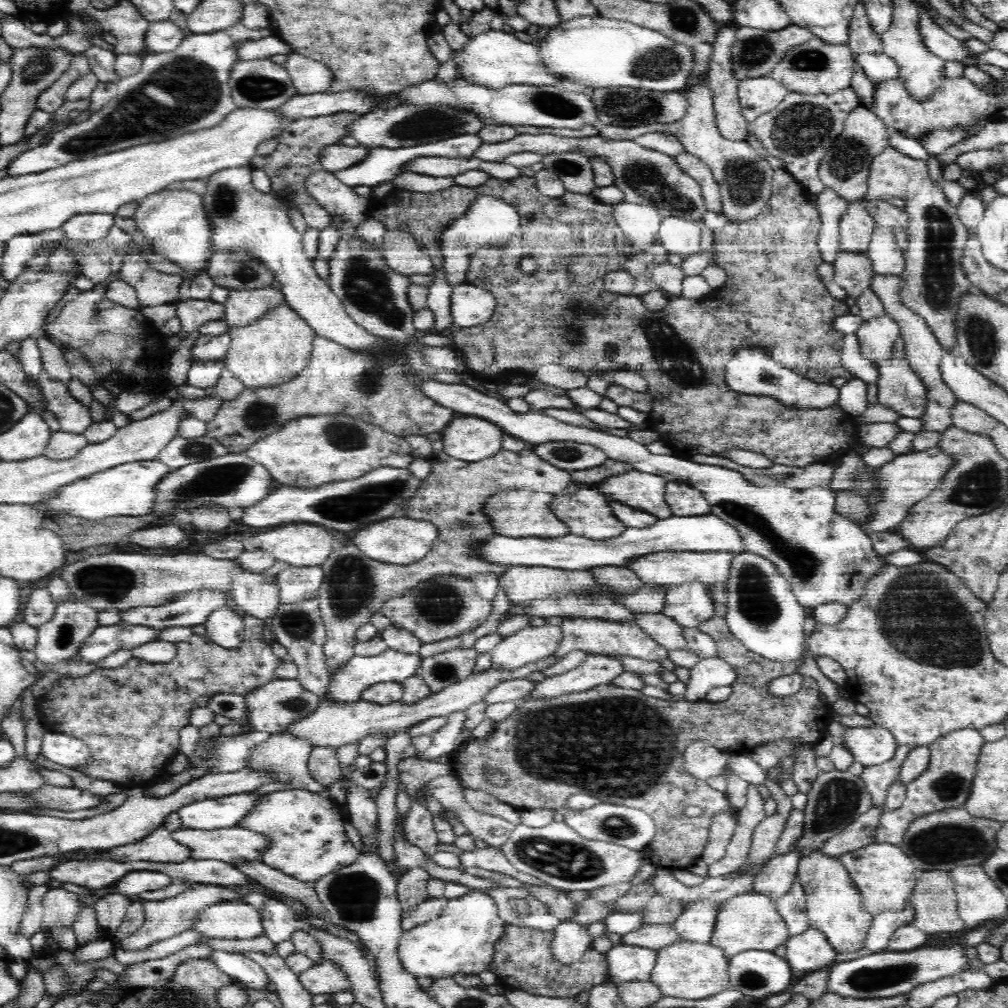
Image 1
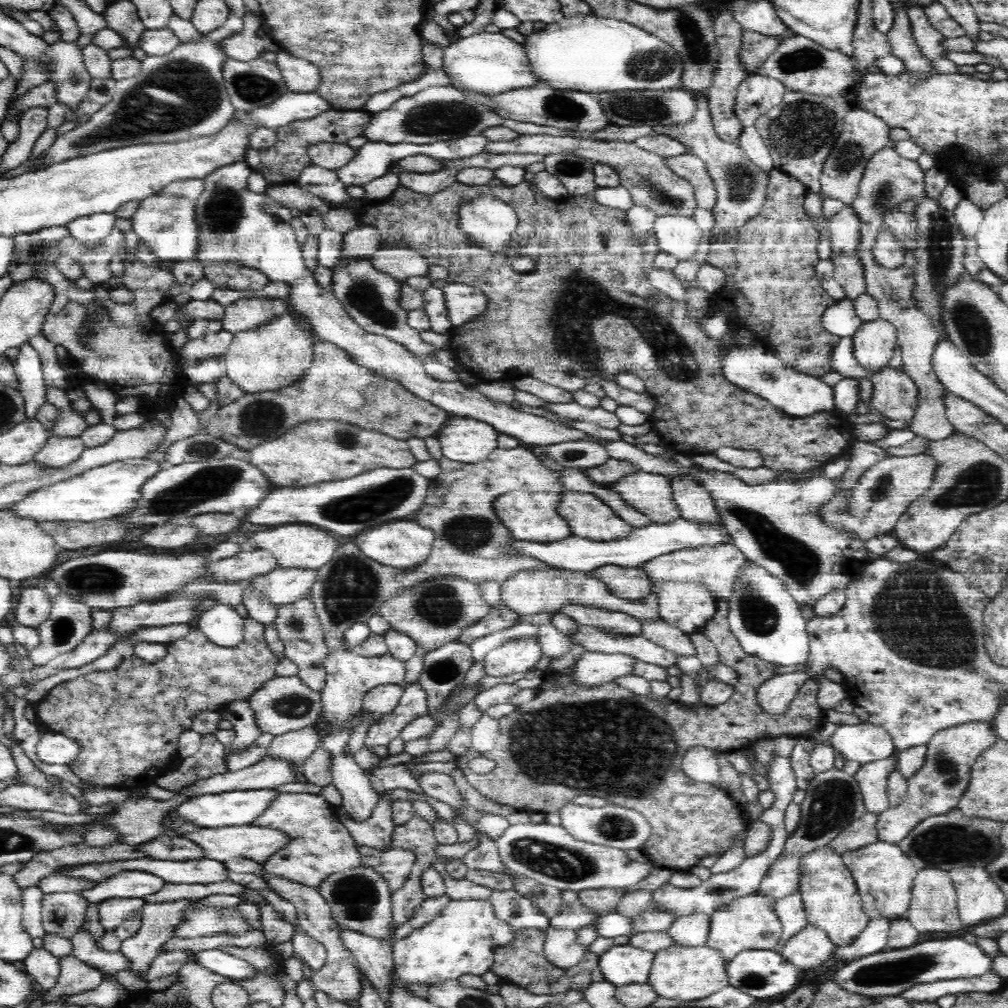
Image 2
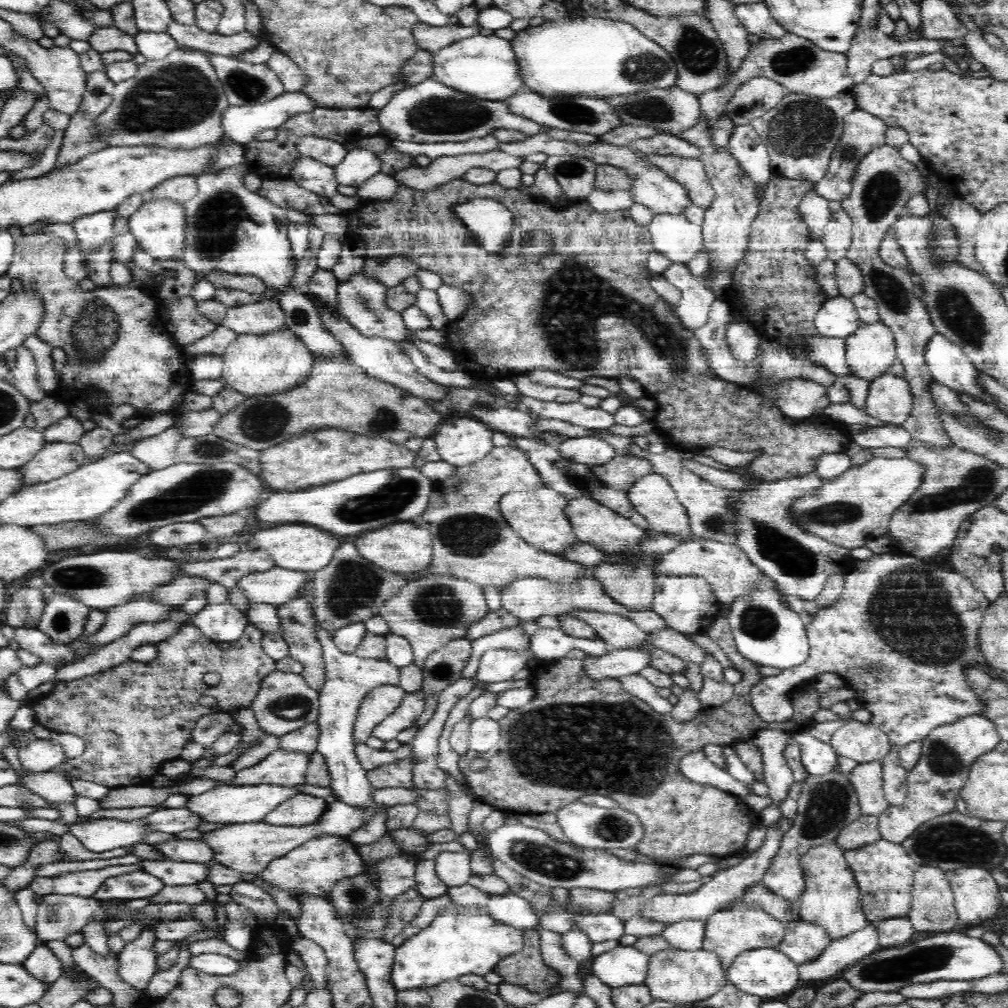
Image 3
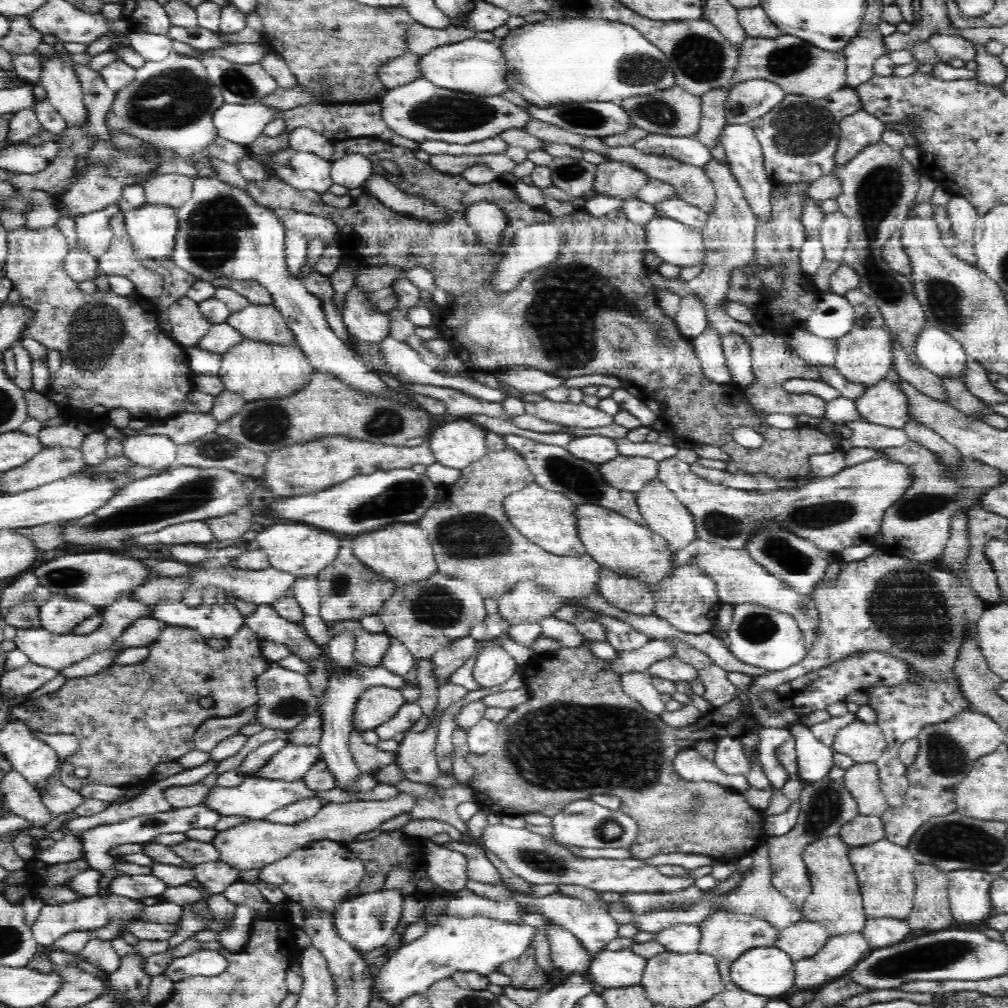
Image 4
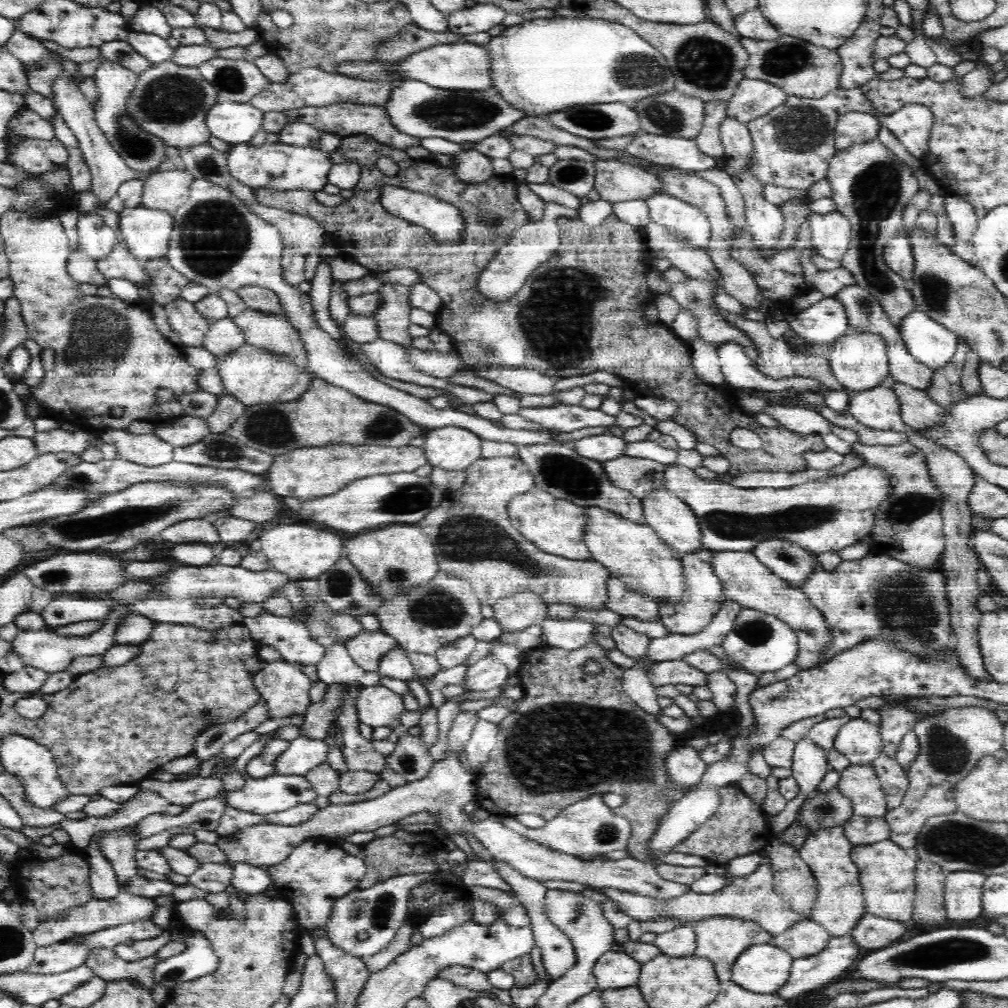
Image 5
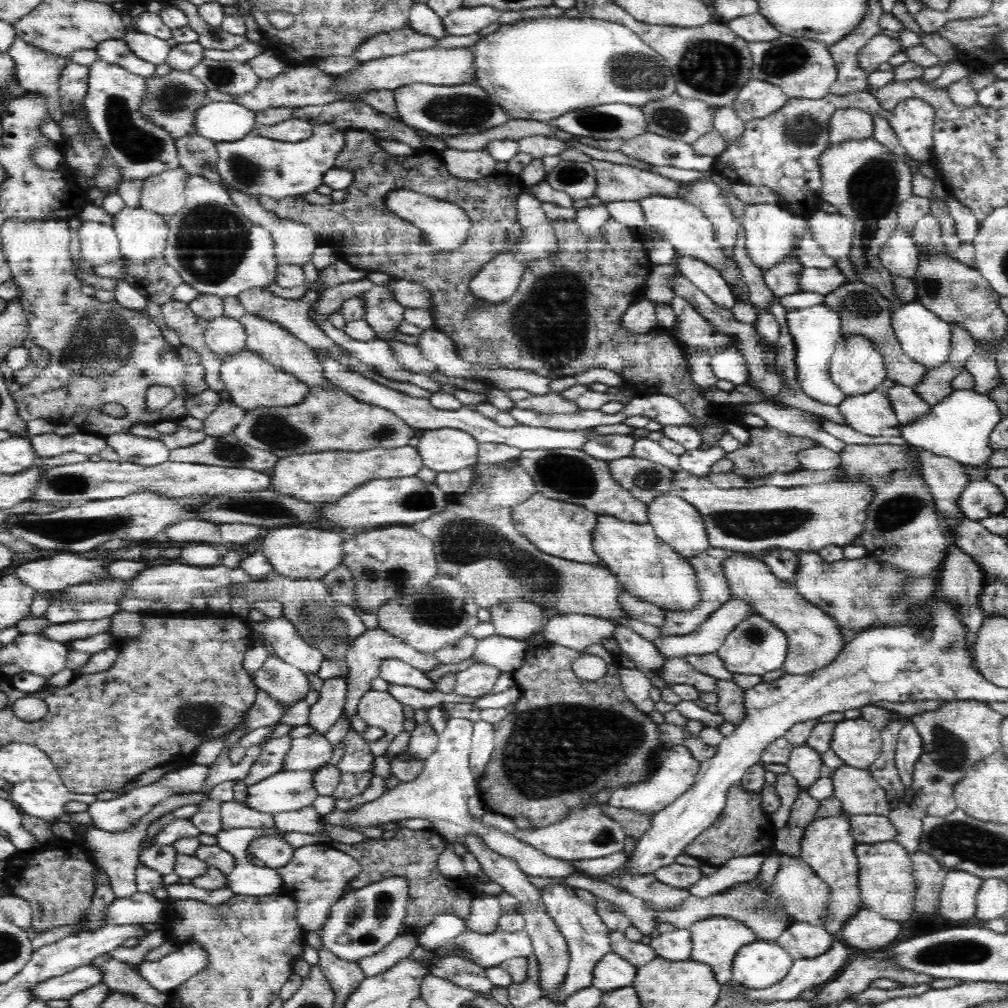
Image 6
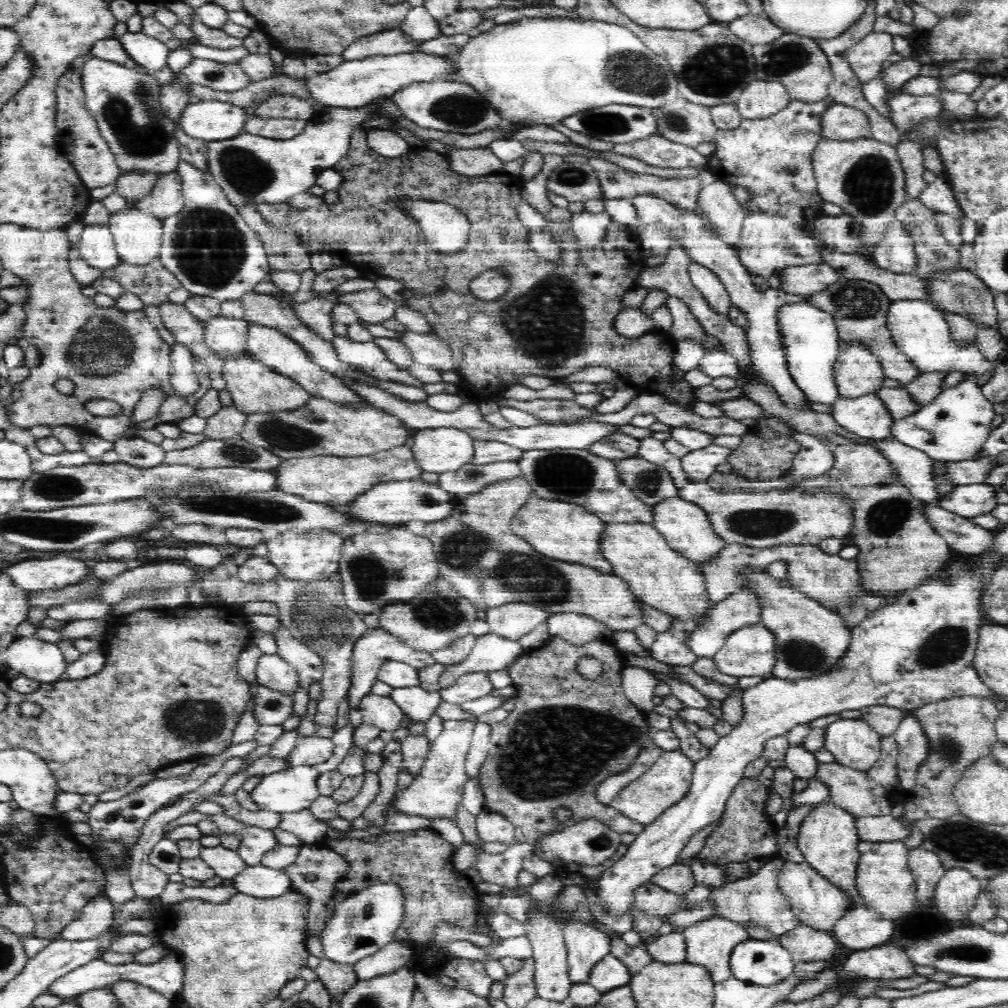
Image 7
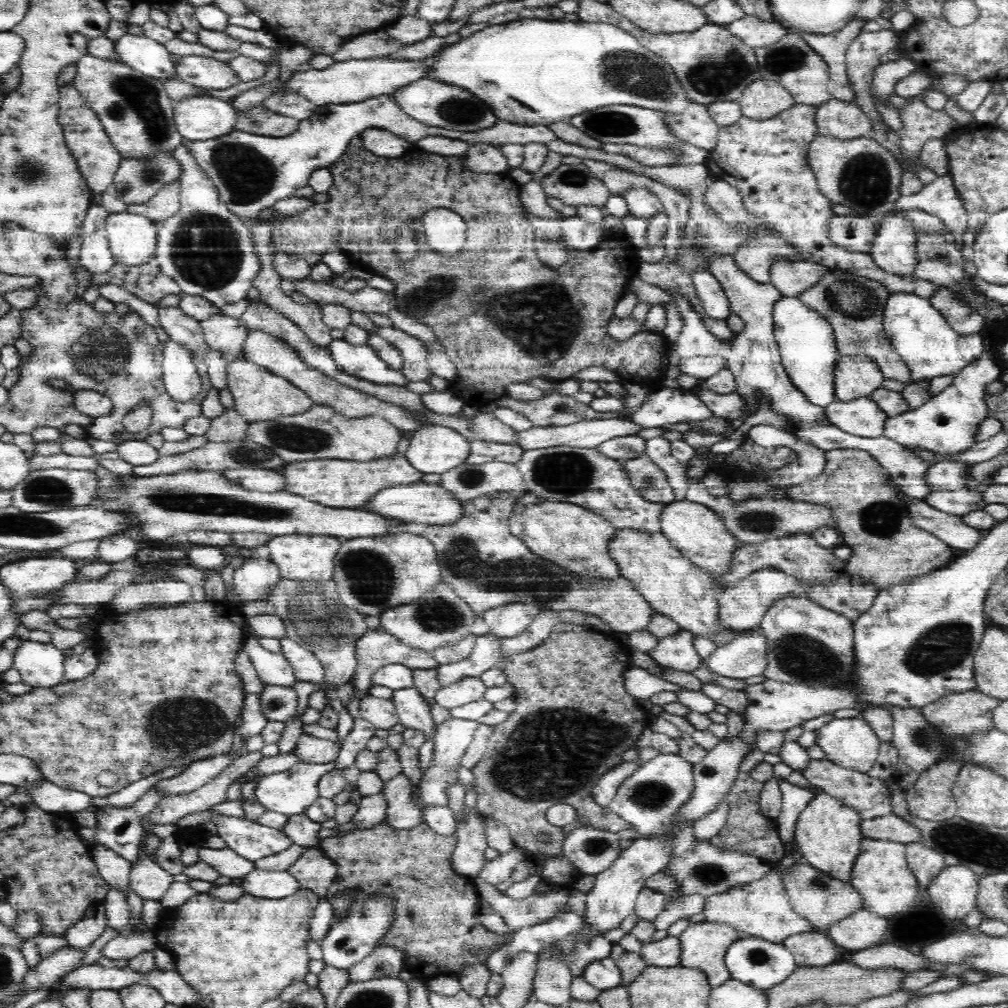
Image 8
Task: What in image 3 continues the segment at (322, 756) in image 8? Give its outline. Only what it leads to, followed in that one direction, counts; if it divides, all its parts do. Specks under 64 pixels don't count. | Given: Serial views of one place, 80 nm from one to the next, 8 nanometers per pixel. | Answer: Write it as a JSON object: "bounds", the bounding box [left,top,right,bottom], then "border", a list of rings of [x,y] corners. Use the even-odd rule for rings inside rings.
{"bounds":[212,750,310,788],"border":[[[276,750],[256,767],[237,771],[228,781],[212,780],[212,788],[298,786],[305,784],[310,754]]]}

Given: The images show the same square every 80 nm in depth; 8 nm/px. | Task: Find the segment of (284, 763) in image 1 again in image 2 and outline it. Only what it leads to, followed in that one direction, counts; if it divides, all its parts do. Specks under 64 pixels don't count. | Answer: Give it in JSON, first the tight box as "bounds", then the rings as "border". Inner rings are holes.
{"bounds":[266,726,320,784],"border":[[[308,726],[305,729],[274,736],[266,756],[272,759],[284,759],[284,762],[290,763],[292,770],[297,772],[297,783],[310,784],[304,777],[302,766],[320,744],[320,735],[316,734],[312,726]]]}

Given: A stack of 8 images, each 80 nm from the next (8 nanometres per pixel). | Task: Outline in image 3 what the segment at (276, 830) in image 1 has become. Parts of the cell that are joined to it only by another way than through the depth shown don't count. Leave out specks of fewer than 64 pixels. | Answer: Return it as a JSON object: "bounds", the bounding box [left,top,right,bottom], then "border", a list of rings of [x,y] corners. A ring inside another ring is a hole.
{"bounds":[260,794,365,899],"border":[[[300,794],[272,810],[262,822],[274,826],[310,827],[327,814],[328,804],[316,796]],[[322,834],[320,837],[310,838],[289,854],[270,861],[260,877],[284,892],[292,894],[299,891],[299,894],[328,899],[327,890],[338,880],[365,872],[365,863],[349,838],[339,834]]]}

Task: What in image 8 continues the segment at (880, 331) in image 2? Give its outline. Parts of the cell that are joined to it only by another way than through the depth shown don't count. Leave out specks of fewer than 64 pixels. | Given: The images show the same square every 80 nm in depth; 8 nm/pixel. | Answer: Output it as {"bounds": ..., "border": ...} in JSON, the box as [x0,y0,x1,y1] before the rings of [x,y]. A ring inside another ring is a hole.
{"bounds":[835,357,884,401],"border":[[[839,357],[835,369],[835,397],[848,401],[870,396],[872,391],[882,386],[884,380],[880,366],[868,357]]]}

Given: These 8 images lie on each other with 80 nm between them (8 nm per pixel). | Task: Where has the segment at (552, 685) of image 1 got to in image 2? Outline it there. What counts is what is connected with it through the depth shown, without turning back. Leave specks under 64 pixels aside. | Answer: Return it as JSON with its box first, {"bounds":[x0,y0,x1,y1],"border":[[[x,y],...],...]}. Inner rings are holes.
{"bounds":[572,651,638,686],"border":[[[585,651],[575,664],[572,681],[584,686],[615,682],[621,676],[632,674],[636,662],[638,659],[630,655]]]}

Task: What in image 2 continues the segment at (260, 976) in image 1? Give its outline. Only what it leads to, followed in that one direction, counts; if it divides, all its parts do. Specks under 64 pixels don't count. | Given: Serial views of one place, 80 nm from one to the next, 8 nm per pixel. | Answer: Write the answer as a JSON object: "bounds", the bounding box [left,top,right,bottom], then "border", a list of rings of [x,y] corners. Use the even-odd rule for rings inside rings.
{"bounds":[194,950,257,984],"border":[[[201,950],[195,954],[194,961],[216,974],[232,978],[235,982],[247,984],[257,969],[249,962],[226,954],[221,950]]]}

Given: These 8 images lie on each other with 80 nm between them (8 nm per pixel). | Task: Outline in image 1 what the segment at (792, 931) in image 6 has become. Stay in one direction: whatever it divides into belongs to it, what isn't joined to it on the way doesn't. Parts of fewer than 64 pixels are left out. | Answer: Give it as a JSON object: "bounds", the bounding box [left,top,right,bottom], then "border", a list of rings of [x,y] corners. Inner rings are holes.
{"bounds":[785,927,837,973],"border":[[[811,927],[806,932],[790,936],[786,942],[785,959],[791,968],[809,973],[830,965],[837,953],[824,932]]]}

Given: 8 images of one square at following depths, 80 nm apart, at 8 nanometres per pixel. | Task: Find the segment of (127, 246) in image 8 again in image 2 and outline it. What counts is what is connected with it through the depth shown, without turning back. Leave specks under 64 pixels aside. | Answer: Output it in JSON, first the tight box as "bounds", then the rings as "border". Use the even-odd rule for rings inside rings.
{"bounds":[130,192,199,261],"border":[[[160,192],[143,198],[130,219],[133,224],[132,230],[141,238],[142,246],[152,250],[154,255],[162,261],[195,260],[195,254],[199,250],[199,227],[198,220],[195,219],[195,201],[190,197]]]}

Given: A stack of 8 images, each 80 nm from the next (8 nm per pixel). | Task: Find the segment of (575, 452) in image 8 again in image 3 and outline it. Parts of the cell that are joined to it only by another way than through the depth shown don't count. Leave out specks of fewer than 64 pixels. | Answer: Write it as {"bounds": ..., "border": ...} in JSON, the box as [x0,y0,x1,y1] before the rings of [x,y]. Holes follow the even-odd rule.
{"bounds":[511,436,648,530],"border":[[[511,436],[511,438],[513,447],[522,449],[527,453],[530,464],[536,469],[546,487],[567,497],[594,497],[600,504],[607,505],[608,508],[611,508],[614,512],[620,514],[620,516],[630,519],[636,526],[645,530],[648,529],[648,521],[629,502],[626,491],[608,487],[592,473],[592,466],[574,463],[568,459],[561,458],[559,452],[557,452],[559,450],[557,446],[549,445],[543,441],[519,438],[518,436]]]}

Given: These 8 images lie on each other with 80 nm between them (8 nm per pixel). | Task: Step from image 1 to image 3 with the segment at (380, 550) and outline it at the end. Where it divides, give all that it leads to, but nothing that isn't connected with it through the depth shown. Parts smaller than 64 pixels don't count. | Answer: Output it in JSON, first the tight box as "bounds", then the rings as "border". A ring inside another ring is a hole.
{"bounds":[354,521,433,576],"border":[[[397,521],[385,525],[384,528],[366,531],[360,538],[354,540],[354,544],[366,560],[392,572],[406,573],[407,576],[412,576],[412,573],[427,567],[433,556],[433,536],[417,521]]]}

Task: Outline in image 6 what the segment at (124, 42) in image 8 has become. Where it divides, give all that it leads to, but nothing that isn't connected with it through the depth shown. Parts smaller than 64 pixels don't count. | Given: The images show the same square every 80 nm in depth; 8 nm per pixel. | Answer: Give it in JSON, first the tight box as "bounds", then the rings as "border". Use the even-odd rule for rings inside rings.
{"bounds":[121,29,172,65],"border":[[[134,29],[126,31],[126,34],[123,34],[121,39],[138,58],[156,65],[164,63],[168,52],[172,50],[166,40]]]}

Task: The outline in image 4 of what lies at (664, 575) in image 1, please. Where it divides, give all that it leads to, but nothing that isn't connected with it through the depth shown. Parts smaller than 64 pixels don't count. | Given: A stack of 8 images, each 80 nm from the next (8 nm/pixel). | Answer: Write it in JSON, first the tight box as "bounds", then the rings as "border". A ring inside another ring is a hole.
{"bounds":[672,538,820,648],"border":[[[697,538],[673,552],[672,566],[684,567],[688,563],[696,563],[699,570],[704,572],[717,587],[718,599],[723,603],[735,604],[764,604],[778,612],[785,611],[794,616],[803,632],[807,647],[812,648],[817,636],[817,624],[820,620],[815,601],[809,594],[800,594],[789,588],[781,580],[776,579],[762,565],[758,564],[746,549],[724,548],[722,545],[712,544],[711,541]]]}

